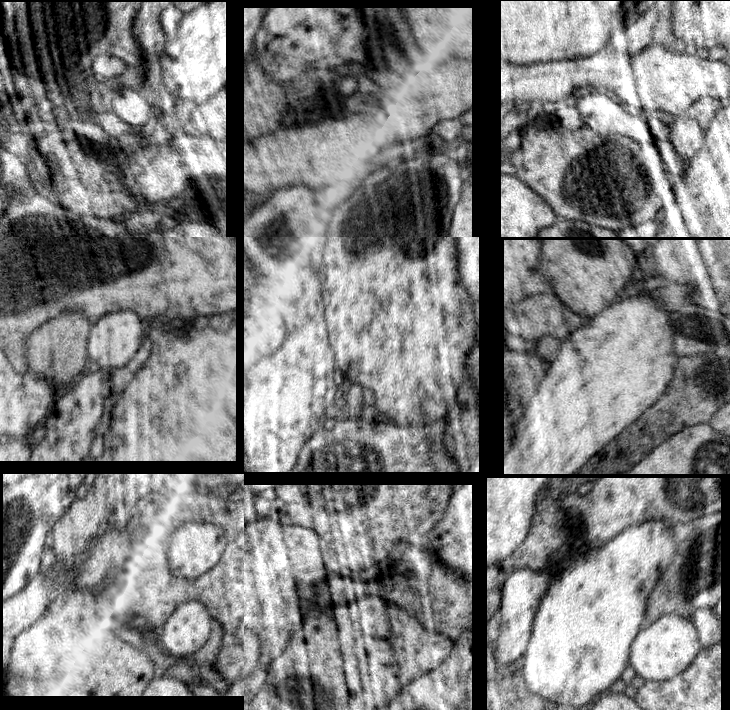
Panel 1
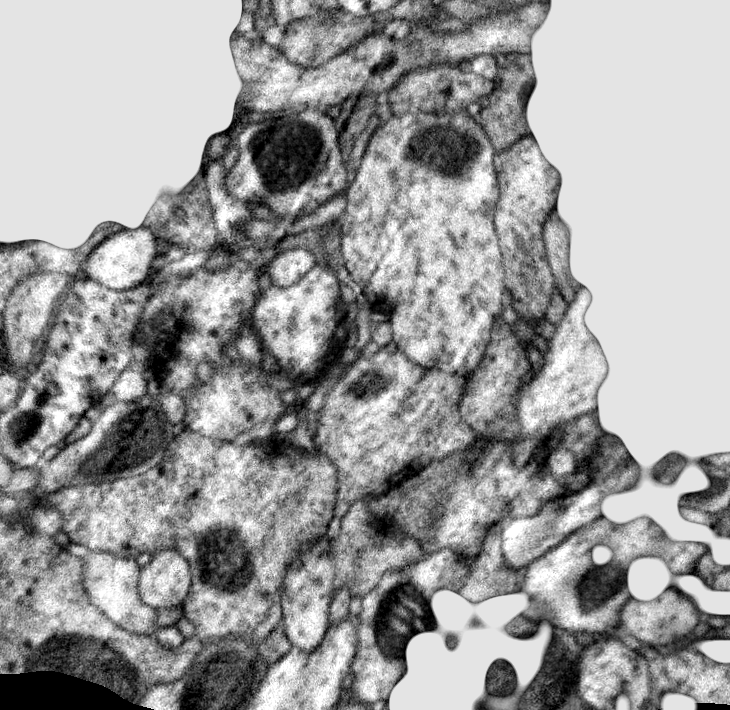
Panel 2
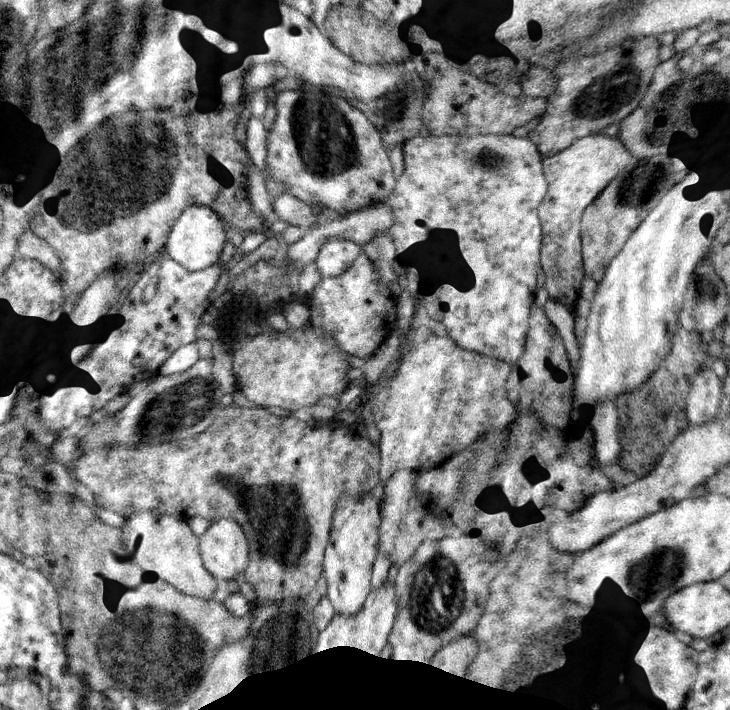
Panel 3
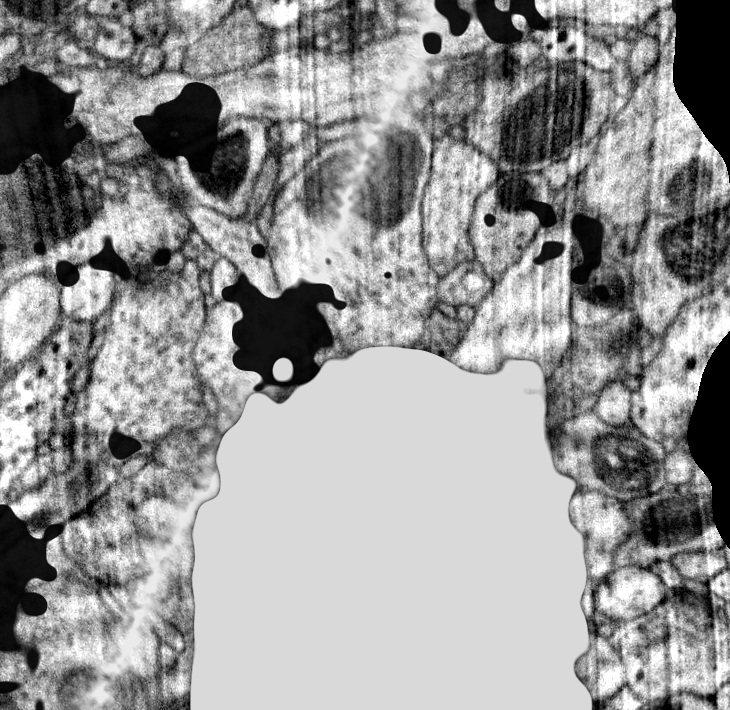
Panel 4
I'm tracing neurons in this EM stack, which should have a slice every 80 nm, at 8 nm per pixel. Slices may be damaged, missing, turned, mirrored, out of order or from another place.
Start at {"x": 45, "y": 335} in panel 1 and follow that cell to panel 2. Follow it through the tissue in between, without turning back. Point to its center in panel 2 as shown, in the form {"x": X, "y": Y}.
{"x": 29, "y": 310}

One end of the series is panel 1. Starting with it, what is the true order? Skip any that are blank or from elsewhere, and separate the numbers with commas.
1, 4, 2, 3

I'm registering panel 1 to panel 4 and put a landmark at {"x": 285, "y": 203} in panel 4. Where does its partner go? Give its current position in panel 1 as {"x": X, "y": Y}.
{"x": 338, "y": 237}

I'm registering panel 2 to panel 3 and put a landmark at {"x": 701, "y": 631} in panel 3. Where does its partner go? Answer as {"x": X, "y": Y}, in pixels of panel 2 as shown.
{"x": 658, "y": 639}

